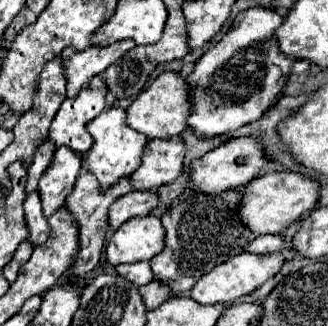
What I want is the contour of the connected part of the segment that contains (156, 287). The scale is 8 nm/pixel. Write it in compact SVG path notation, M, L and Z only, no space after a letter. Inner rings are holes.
M152 280L150 284L140 286L140 294L142 294L148 310L162 306L162 302L166 302L166 298L174 298L172 290L168 290L168 286L164 286L164 282L160 282L160 280Z

